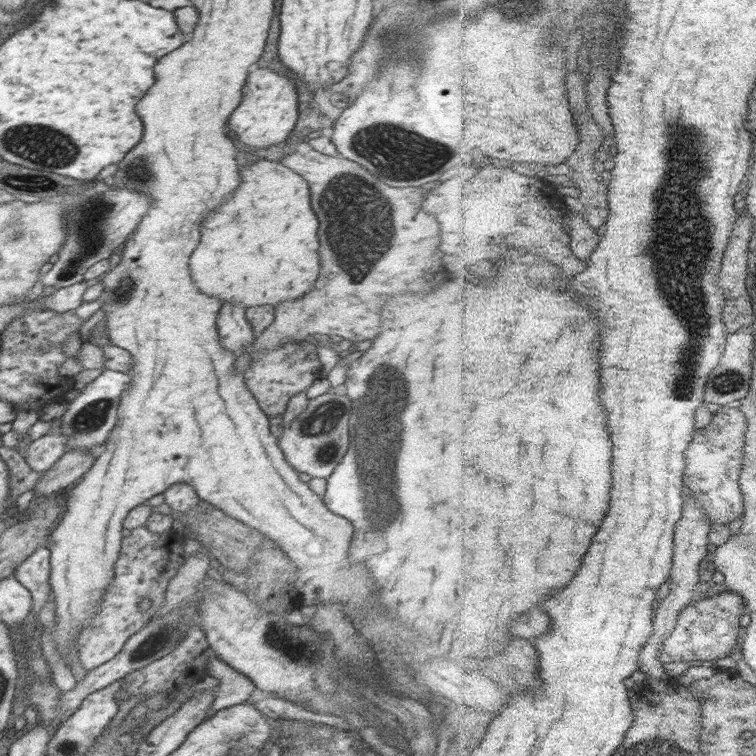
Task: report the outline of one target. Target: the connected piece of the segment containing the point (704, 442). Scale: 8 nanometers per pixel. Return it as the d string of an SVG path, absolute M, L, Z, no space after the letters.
M724 406L715 413L714 422L701 428L692 444L686 448L686 478L684 484L692 496L699 498L706 514L716 522L730 524L736 518L744 519L746 514L745 494L740 488L740 475L745 464L749 422L742 408Z

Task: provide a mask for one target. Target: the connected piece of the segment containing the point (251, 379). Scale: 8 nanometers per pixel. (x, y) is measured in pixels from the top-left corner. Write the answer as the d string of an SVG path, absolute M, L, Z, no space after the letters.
M283 342L273 350L252 354L254 363L244 373L244 383L252 397L258 401L260 409L270 418L285 413L292 396L307 392L321 372L320 359L315 353L306 353L302 349L304 343Z

